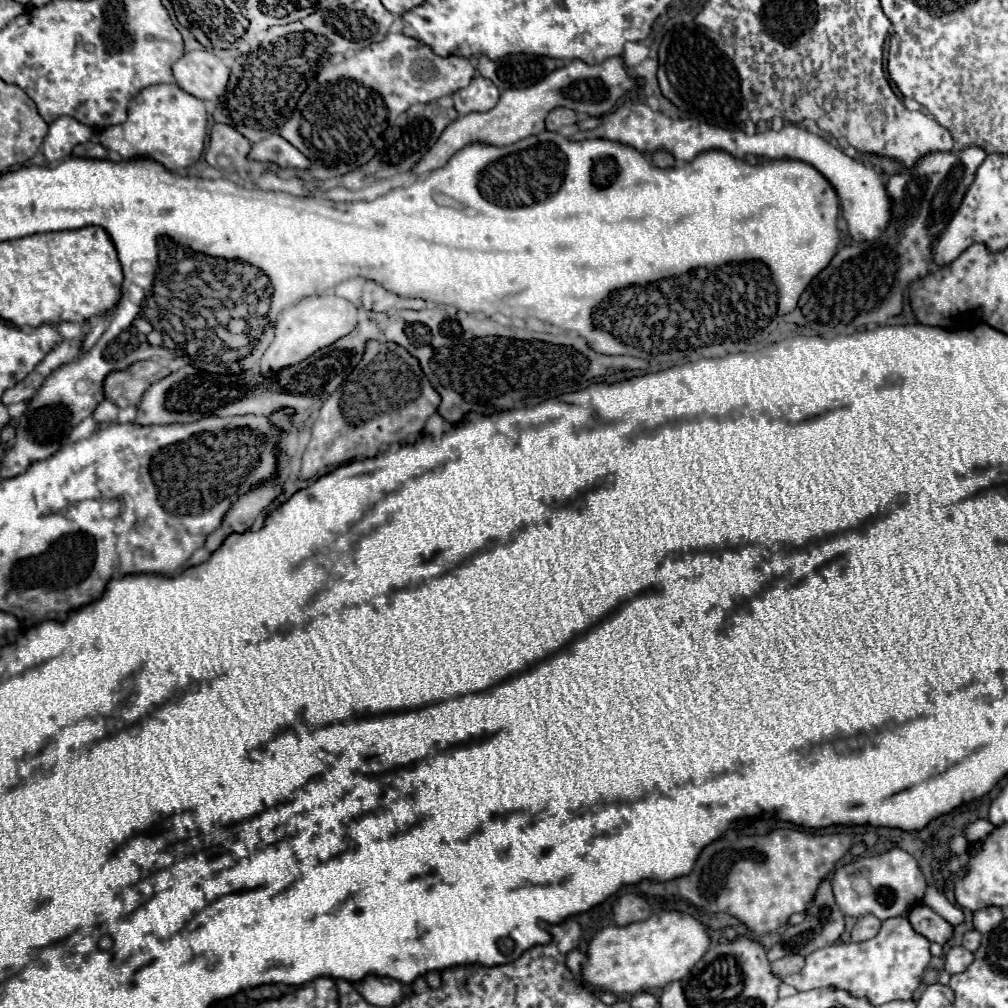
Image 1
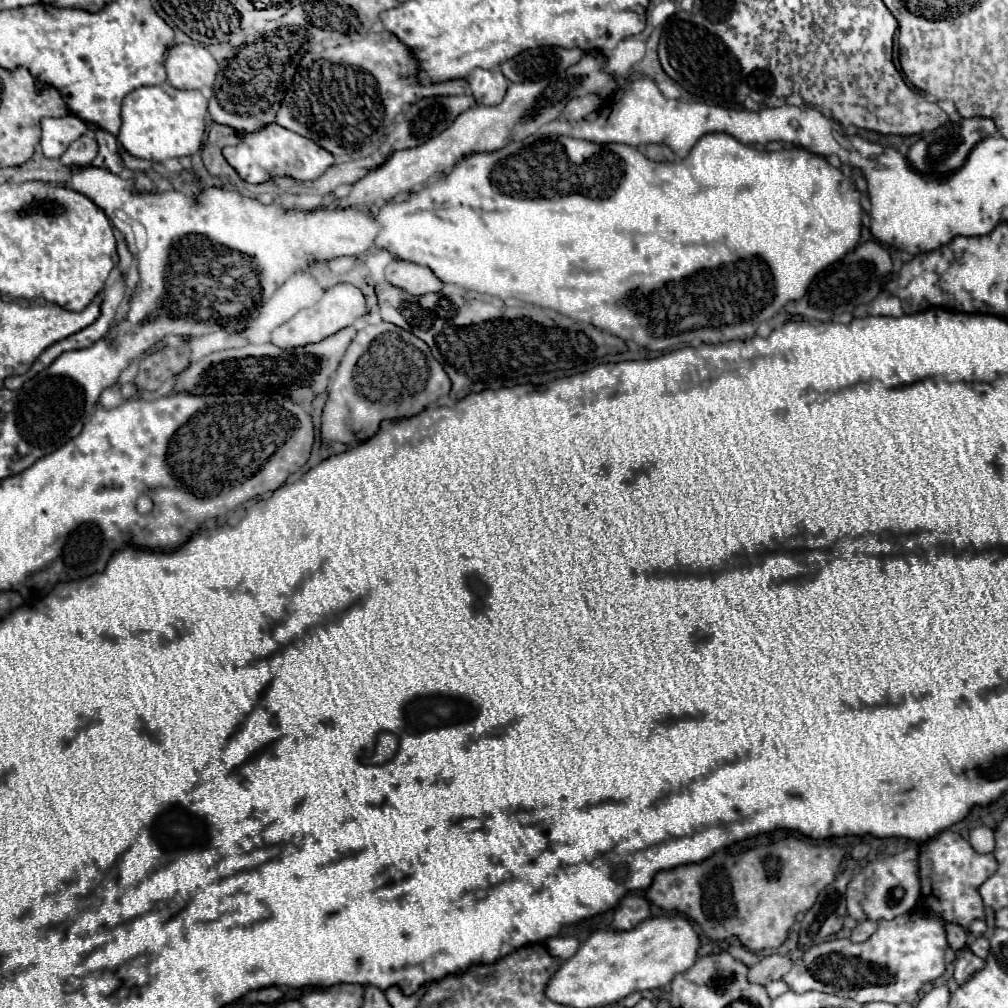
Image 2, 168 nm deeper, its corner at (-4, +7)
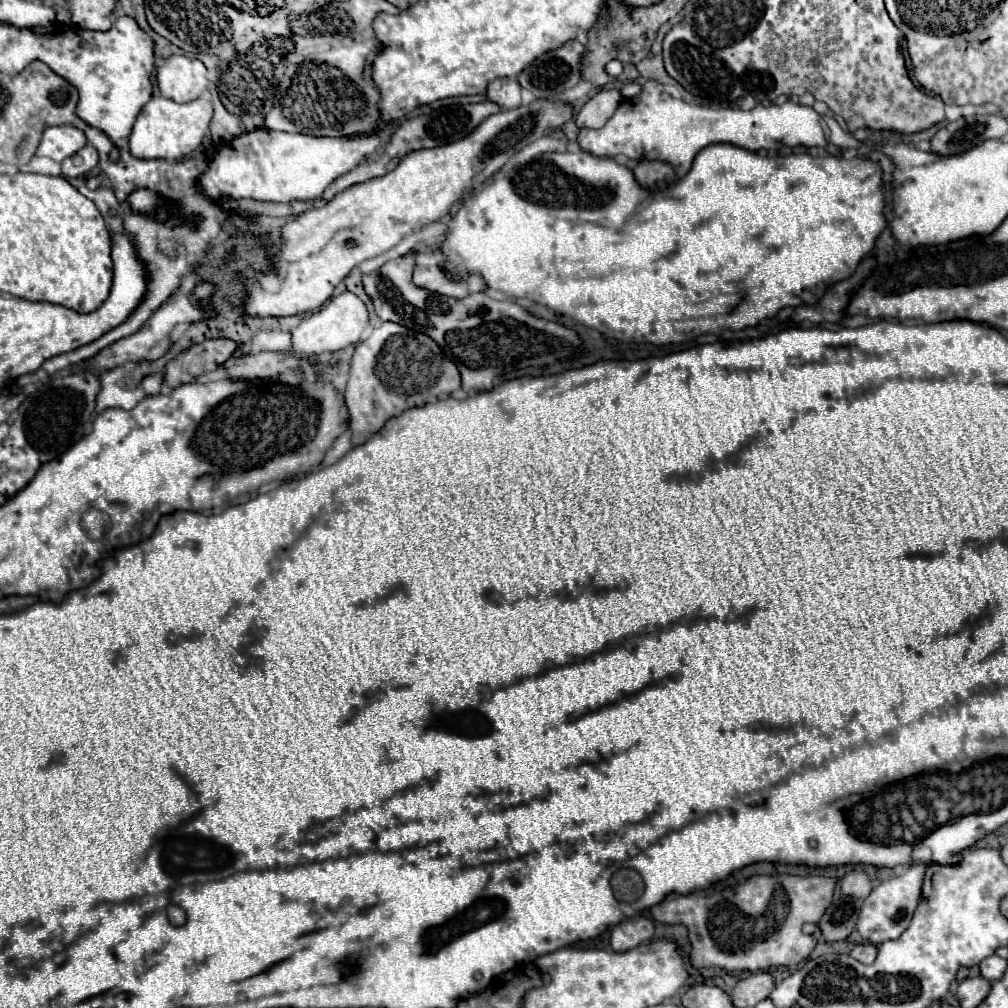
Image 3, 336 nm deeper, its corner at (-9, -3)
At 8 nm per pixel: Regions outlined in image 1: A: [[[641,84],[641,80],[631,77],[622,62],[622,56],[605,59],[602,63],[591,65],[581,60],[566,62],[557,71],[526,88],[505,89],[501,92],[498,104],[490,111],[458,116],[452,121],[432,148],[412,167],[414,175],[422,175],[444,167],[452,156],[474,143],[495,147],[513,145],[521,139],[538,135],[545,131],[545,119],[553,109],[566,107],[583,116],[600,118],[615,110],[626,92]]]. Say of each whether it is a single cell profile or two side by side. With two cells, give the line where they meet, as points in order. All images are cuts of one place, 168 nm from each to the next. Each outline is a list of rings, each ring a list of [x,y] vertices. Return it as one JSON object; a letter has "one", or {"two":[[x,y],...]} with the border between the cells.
{"A":"one"}

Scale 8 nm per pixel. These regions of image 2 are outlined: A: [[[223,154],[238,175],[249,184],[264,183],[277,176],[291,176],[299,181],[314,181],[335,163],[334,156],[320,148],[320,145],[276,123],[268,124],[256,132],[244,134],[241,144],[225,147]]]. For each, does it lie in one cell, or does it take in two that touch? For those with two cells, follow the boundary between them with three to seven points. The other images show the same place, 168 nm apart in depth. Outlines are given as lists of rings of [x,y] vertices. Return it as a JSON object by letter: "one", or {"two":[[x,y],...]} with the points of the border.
{"A":"one"}

